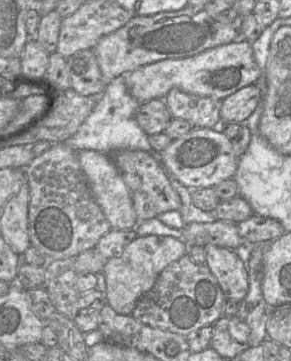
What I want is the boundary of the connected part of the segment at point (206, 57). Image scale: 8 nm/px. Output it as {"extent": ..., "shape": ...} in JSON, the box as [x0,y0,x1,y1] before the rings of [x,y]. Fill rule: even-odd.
{"extent":[125,38,262,104],"shape":[[[239,38],[191,57],[163,59],[144,65],[126,74],[125,80],[129,93],[141,104],[155,98],[164,98],[172,88],[223,100],[241,88],[254,84],[262,73],[254,59],[252,43]]]}

